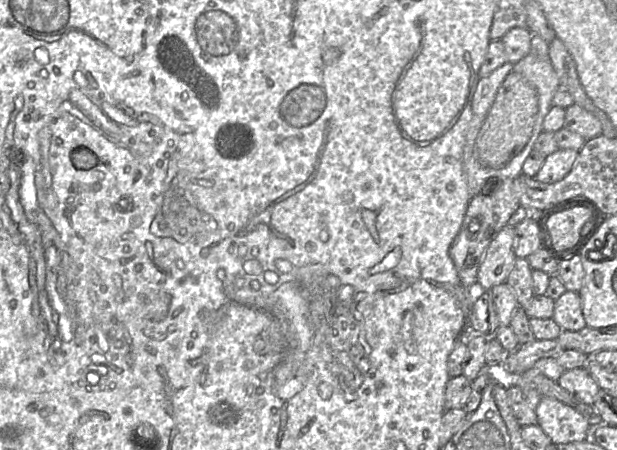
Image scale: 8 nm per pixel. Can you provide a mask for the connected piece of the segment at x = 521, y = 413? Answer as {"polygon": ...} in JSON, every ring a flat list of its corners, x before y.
{"polygon":[[520,383,507,389,512,411,521,427,538,425,536,408,542,398,530,384]]}

